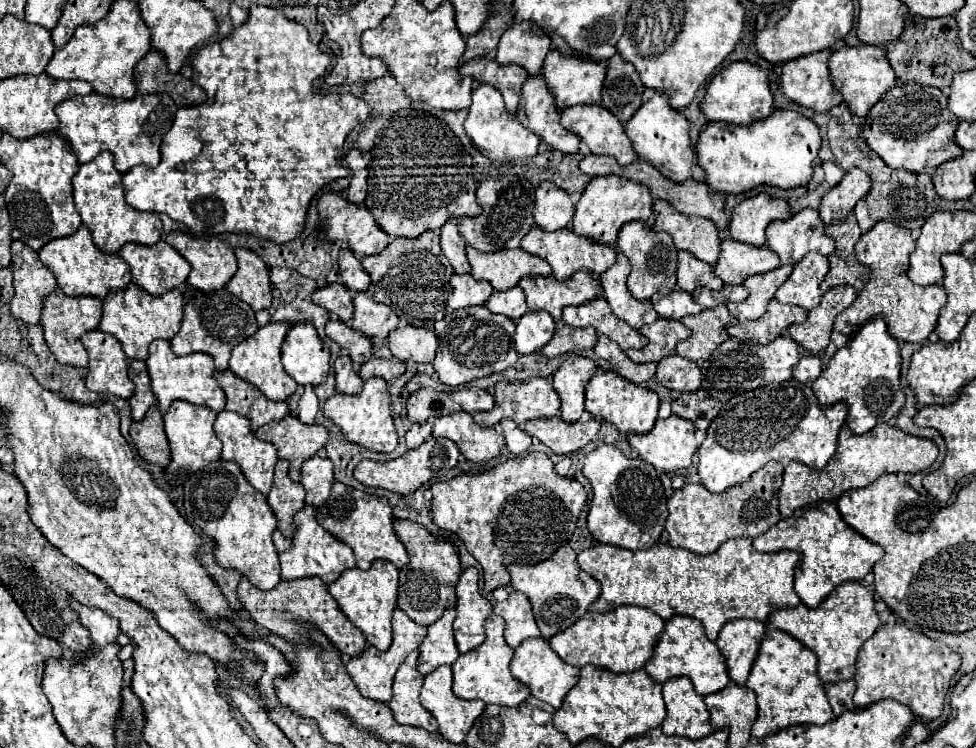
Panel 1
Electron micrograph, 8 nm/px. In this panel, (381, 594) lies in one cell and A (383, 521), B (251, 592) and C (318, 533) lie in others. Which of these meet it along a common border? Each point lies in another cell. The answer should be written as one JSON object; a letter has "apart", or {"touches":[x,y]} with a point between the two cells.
{"A":{"touches":[378,559]},"B":{"touches":[346,616]},"C":{"touches":[340,574]}}

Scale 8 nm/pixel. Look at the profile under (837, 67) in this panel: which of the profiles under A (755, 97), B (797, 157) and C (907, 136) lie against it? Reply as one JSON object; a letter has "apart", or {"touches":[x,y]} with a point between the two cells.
{"A":"apart","B":"apart","C":{"touches":[879,99]}}

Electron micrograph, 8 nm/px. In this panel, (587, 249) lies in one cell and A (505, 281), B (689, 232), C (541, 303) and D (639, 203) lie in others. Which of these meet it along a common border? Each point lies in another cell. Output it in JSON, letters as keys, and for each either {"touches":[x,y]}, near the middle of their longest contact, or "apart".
{"A":{"touches":[539,256]},"B":"apart","C":{"touches":[574,273]},"D":{"touches":[590,238]}}

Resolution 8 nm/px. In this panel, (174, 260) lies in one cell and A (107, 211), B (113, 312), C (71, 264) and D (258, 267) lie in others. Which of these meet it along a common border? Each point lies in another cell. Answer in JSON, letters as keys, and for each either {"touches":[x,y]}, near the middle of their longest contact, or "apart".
{"A":{"touches":[138,243]},"B":{"touches":[151,293]},"C":{"touches":[126,263]},"D":"apart"}

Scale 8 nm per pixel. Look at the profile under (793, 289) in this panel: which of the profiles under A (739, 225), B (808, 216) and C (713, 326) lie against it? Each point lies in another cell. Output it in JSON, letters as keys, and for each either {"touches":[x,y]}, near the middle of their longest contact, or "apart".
{"A":"apart","B":{"touches":[809,253]},"C":"apart"}

